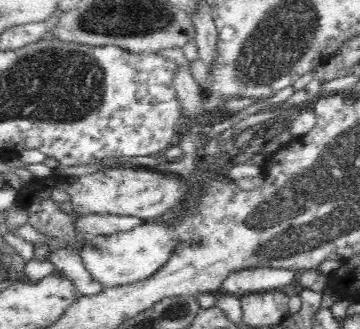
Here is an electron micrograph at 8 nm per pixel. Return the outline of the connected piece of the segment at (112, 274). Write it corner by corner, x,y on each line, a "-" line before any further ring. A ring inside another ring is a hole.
141,224
125,232
89,237
81,257
87,272
106,287
143,281
155,274
179,246
174,224

